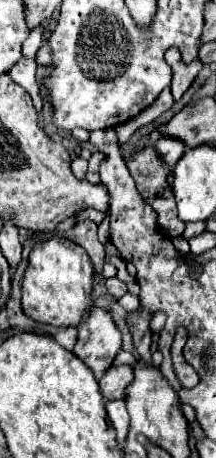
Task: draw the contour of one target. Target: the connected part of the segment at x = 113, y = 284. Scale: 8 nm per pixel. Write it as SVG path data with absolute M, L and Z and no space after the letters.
M117 277L105 279L105 287L107 287L107 291L109 291L115 299L119 299L119 297L123 297L123 295L127 293L127 285L125 285L121 279L117 279Z

